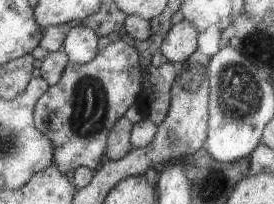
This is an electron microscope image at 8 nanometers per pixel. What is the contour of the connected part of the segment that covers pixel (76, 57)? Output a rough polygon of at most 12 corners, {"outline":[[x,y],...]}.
{"outline":[[76,26],[64,42],[72,64],[98,58],[100,34]]}

